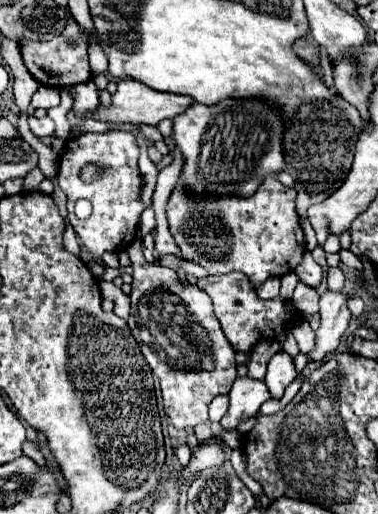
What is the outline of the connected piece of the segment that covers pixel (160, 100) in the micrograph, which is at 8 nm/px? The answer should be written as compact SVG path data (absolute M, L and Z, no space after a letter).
M123 79L117 83L117 93L113 95L111 107L99 105L93 117L107 121L107 123L111 121L111 123L131 123L131 125L141 125L141 123L157 125L163 119L173 119L173 117L185 113L191 107L191 103L193 103L191 97L175 95L175 93L161 93L161 91L155 91L135 79Z

